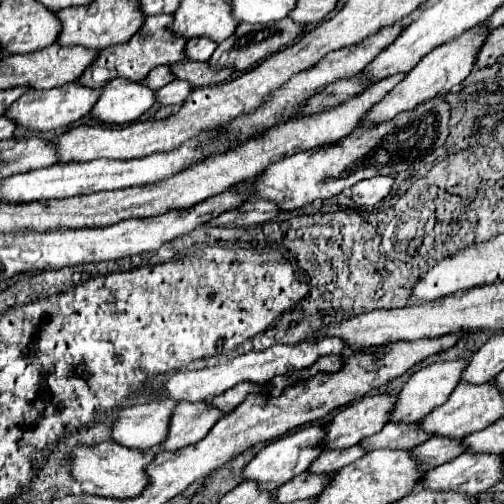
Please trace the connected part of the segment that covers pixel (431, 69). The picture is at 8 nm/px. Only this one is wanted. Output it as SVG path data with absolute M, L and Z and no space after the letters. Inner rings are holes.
M480 23L478 27L462 33L460 37L452 39L450 43L444 43L442 47L436 47L434 51L430 51L408 75L402 83L398 83L398 87L394 87L394 91L390 91L390 95L386 95L386 99L382 99L382 103L378 103L374 109L370 109L370 113L364 117L364 123L378 123L382 119L392 119L394 115L398 115L400 111L410 111L414 109L418 103L424 103L426 99L438 97L448 93L454 85L460 85L474 69L476 65L476 57L480 47L484 45L486 37L490 35L488 25Z

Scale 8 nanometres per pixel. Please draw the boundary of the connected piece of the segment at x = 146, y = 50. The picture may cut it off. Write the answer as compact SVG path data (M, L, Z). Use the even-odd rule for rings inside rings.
M174 15L146 17L146 23L144 23L142 31L138 31L126 43L102 49L92 67L106 67L112 77L126 77L130 81L142 81L154 67L158 67L158 65L174 65L174 63L182 61L186 57L184 47L186 47L188 39L176 35L172 31L172 23L174 23Z

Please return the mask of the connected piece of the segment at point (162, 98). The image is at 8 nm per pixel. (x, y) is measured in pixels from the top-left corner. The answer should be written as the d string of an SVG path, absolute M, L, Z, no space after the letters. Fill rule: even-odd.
M176 79L174 83L168 83L166 87L156 91L156 101L160 105L182 105L190 95L190 91L192 91L192 85L188 81Z

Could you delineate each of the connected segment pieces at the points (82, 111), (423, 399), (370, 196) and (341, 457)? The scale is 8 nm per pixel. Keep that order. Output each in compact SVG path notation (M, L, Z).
M68 83L68 85L46 89L46 91L28 91L26 95L22 95L22 99L18 99L10 107L10 111L6 111L6 115L10 115L10 119L14 119L18 127L22 129L48 133L60 127L68 127L70 123L86 117L98 99L100 99L100 91L82 87L80 83Z
M456 359L456 361L440 361L434 365L428 365L424 369L420 369L418 373L414 373L408 383L404 385L404 389L398 395L396 407L392 411L392 421L400 421L400 423L414 423L424 419L432 409L440 407L442 403L446 403L446 399L450 397L450 393L454 391L454 387L462 381L462 371L466 369L468 359Z
M382 175L374 179L364 179L362 183L356 183L352 187L352 201L364 207L374 207L392 193L392 183L394 177L382 177Z
M354 445L350 449L332 449L322 453L320 459L314 461L314 465L308 469L312 473L330 473L330 471L340 471L342 467L354 463L356 459L362 459L368 451L362 449L362 445Z

